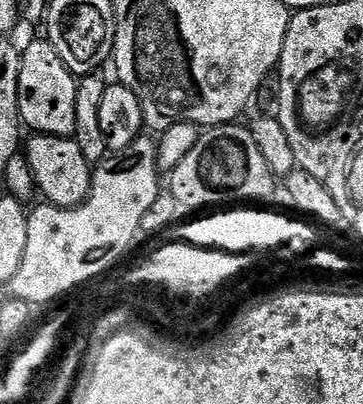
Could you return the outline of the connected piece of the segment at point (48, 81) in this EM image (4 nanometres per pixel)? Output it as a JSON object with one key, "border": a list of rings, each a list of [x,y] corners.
{"border":[[[46,38],[35,40],[26,49],[22,49],[21,78],[19,79],[19,118],[24,125],[32,129],[32,133],[41,136],[70,136],[75,135],[75,107],[77,106],[77,80],[70,70],[61,62],[61,54]]]}

